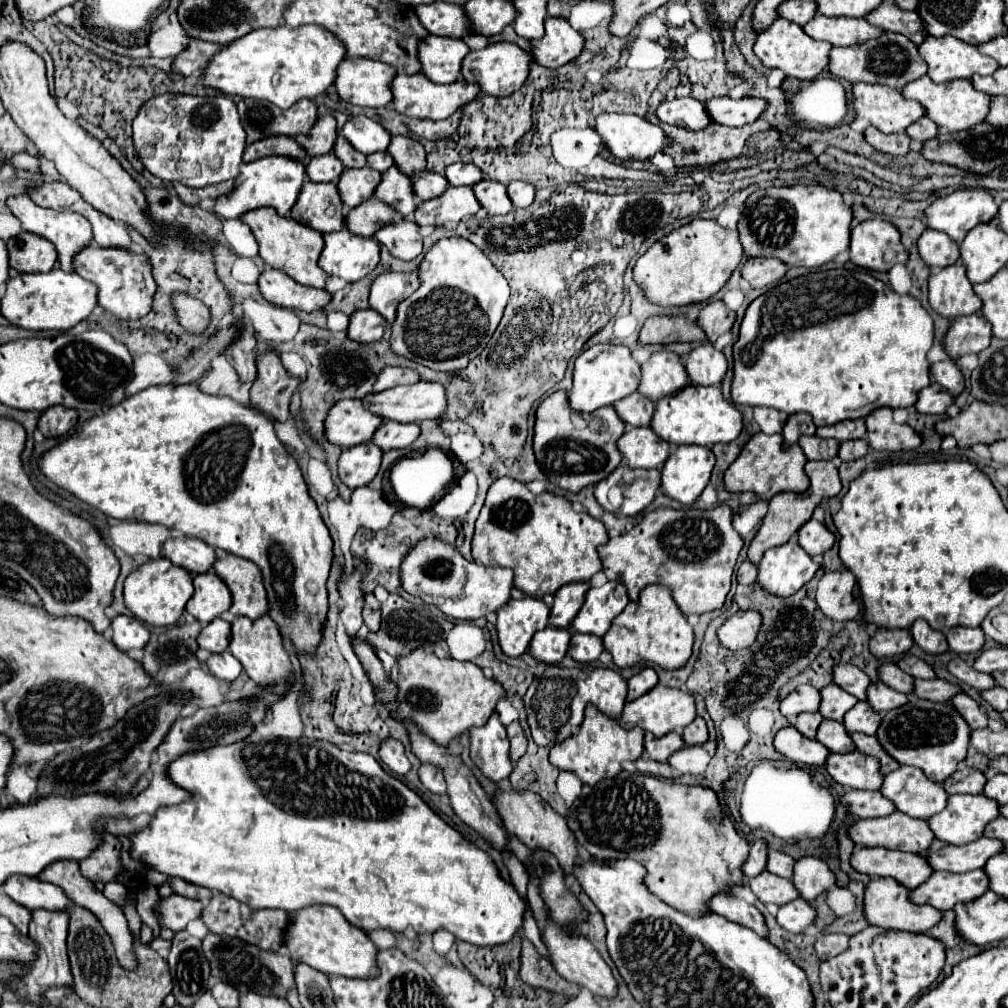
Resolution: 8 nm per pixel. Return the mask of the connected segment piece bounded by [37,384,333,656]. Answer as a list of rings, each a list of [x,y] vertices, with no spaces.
[[[195,384],[151,386],[151,388],[145,388],[129,398],[125,398],[121,404],[113,406],[109,412],[93,416],[87,422],[79,424],[71,436],[67,436],[63,442],[59,442],[51,450],[43,452],[37,460],[37,466],[43,472],[43,476],[47,480],[51,480],[55,486],[67,490],[69,494],[73,494],[81,502],[97,508],[105,516],[111,516],[117,520],[139,520],[139,522],[149,522],[149,524],[163,524],[167,528],[181,530],[185,536],[205,540],[209,546],[221,548],[225,552],[231,552],[231,554],[237,554],[241,558],[255,562],[263,572],[263,582],[265,582],[265,590],[267,590],[267,598],[269,598],[269,612],[267,614],[277,624],[281,638],[289,640],[289,644],[291,644],[289,652],[293,656],[299,656],[299,654],[313,656],[317,652],[319,642],[323,640],[323,628],[325,628],[327,610],[329,610],[327,578],[329,578],[329,572],[333,566],[333,540],[331,540],[327,526],[321,520],[321,514],[315,506],[315,500],[307,492],[307,484],[301,476],[301,470],[299,470],[295,458],[287,454],[281,440],[275,436],[273,422],[267,416],[259,414],[253,408],[245,408],[245,406],[237,404],[229,396],[207,396]]]

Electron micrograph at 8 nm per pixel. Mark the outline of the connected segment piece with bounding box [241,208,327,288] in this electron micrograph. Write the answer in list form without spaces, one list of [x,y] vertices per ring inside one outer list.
[[[275,208],[251,210],[241,216],[241,222],[245,222],[251,228],[253,236],[259,244],[259,256],[263,258],[263,262],[267,266],[283,270],[299,284],[313,286],[313,288],[325,288],[327,274],[323,274],[323,270],[319,270],[319,266],[317,266],[317,258],[323,250],[323,234],[319,234],[315,228],[305,226],[293,218],[279,216]]]

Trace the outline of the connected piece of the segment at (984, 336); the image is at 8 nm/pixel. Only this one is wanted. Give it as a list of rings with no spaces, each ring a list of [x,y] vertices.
[[[979,312],[971,316],[961,316],[951,322],[943,338],[943,350],[951,360],[957,360],[963,354],[979,354],[991,342],[991,324],[983,320]]]

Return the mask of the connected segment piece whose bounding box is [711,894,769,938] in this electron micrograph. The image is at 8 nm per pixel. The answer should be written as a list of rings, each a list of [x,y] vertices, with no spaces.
[[[717,894],[717,898],[711,898],[711,910],[715,914],[721,914],[725,918],[729,918],[731,922],[737,922],[741,926],[751,928],[753,932],[757,932],[761,938],[769,936],[767,924],[765,924],[765,916],[751,904],[733,898],[733,896],[725,896],[725,894]]]

